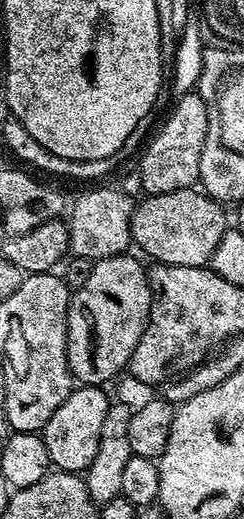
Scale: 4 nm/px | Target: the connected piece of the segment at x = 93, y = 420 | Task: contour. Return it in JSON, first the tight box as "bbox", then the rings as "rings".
{"bbox":[43,386,111,474],"rings":[[[101,386],[74,387],[63,406],[59,406],[59,410],[55,410],[55,414],[51,414],[51,418],[45,423],[43,435],[49,463],[54,469],[81,474],[91,466],[91,458],[95,458],[95,450],[99,450],[103,422],[111,403],[110,397],[105,397],[105,391]]]}

